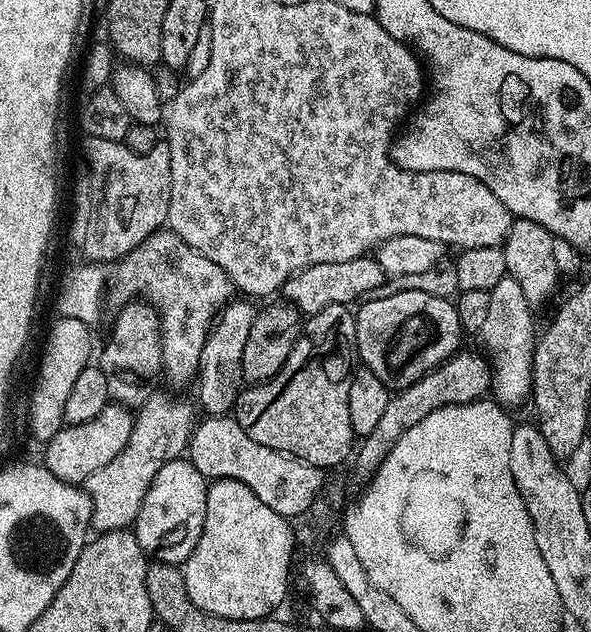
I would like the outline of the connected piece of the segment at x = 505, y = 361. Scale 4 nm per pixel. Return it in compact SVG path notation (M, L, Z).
M510 276L497 280L493 288L487 291L489 296L489 312L481 331L483 338L482 349L489 355L489 361L493 367L493 398L500 406L512 408L526 403L531 396L531 373L533 372L533 352L537 341L537 328L534 328L534 320L531 316L533 304L525 300L525 292L521 292L521 284Z

